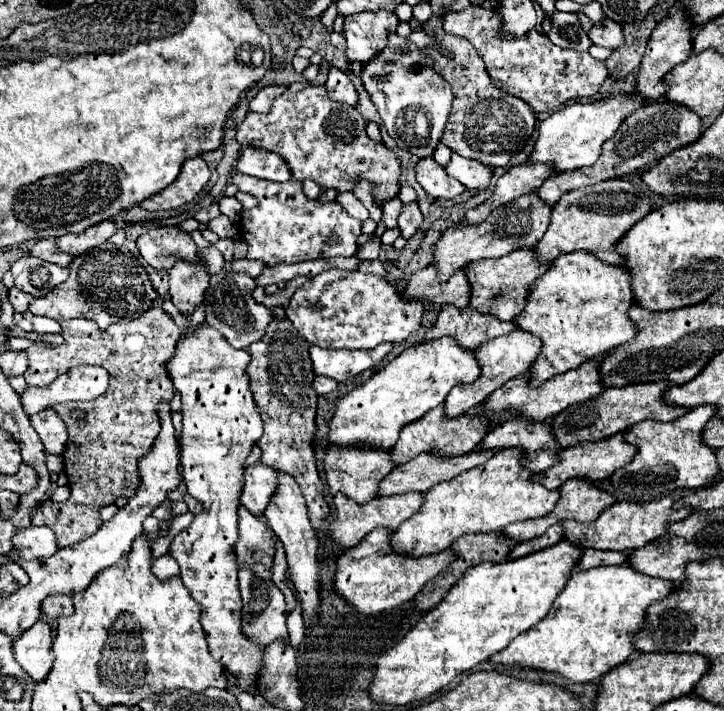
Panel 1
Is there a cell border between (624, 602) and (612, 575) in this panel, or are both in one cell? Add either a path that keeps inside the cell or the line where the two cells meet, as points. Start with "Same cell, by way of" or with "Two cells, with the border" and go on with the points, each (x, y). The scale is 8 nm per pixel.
Same cell, by way of (618, 591)

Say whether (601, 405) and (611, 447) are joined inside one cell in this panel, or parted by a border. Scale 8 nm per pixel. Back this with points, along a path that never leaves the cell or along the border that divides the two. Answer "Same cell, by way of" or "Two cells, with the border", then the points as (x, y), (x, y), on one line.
Two cells, with the border (560, 450), (574, 447), (576, 444), (581, 443), (598, 443), (600, 440), (617, 435), (617, 433), (623, 433)

